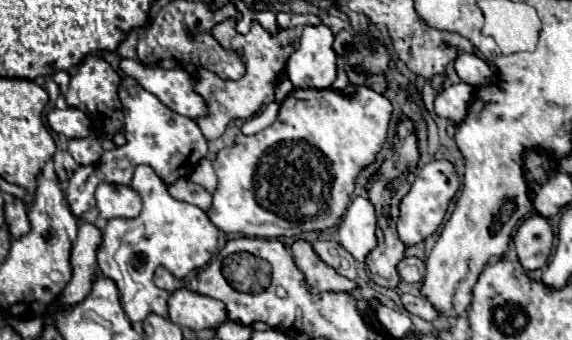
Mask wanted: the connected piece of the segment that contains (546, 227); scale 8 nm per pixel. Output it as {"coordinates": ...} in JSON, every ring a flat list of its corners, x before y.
{"coordinates":[[532,214,514,234,514,244,518,260,526,272,542,268,554,244,554,232,549,220,540,214]]}

